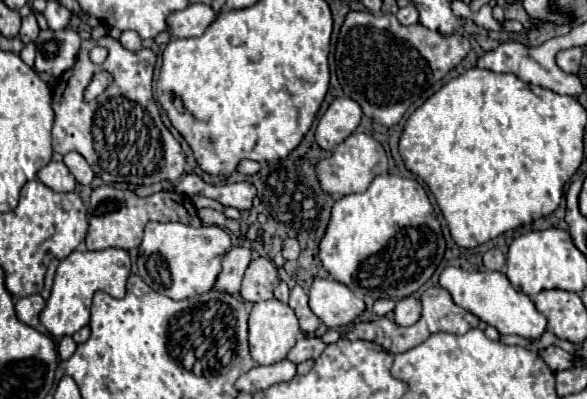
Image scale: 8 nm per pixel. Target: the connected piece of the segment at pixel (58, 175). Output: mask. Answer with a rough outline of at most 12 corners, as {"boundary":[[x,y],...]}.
{"boundary":[[57,161],[39,169],[37,179],[53,191],[73,191],[75,179]]}

